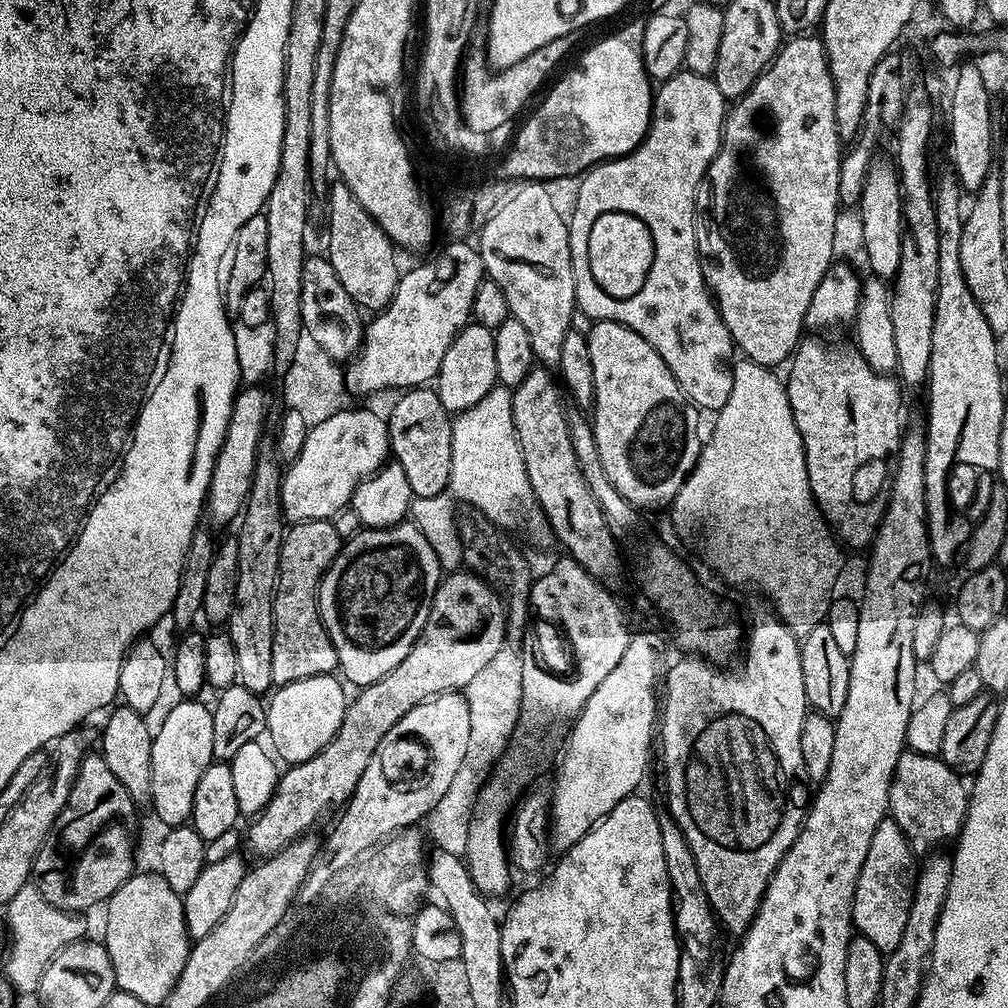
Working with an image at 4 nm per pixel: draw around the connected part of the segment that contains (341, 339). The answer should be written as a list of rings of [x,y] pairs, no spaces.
[[[323,255],[305,257],[302,268],[302,295],[299,302],[302,310],[303,329],[322,346],[334,362],[349,361],[363,343],[363,319],[360,320],[359,305],[353,302],[342,282],[334,273],[333,264]]]

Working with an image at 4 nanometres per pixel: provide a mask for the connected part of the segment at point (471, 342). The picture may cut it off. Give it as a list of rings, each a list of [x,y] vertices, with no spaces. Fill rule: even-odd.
[[[470,322],[450,342],[450,350],[442,354],[442,366],[434,381],[434,389],[447,412],[465,412],[470,406],[482,402],[491,388],[497,387],[495,368],[495,331]]]

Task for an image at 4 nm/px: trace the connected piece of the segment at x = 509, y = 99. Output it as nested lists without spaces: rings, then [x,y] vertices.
[[[481,14],[480,17],[473,17],[469,23],[468,40],[462,60],[462,73],[460,76],[460,101],[459,111],[462,122],[475,133],[491,135],[492,131],[500,129],[506,125],[533,96],[547,78],[548,74],[561,62],[562,58],[569,52],[572,44],[569,37],[555,39],[554,42],[547,43],[546,46],[528,55],[526,59],[520,59],[510,67],[493,71],[490,69],[488,62],[488,18],[487,15]]]

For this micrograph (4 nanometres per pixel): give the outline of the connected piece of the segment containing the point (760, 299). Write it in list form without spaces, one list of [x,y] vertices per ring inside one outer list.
[[[796,34],[785,39],[779,52],[773,58],[765,72],[752,83],[750,90],[741,96],[727,109],[724,117],[724,133],[720,139],[720,149],[710,162],[706,177],[706,196],[708,192],[708,225],[703,225],[698,236],[702,274],[720,309],[720,317],[730,330],[733,345],[740,348],[747,359],[753,360],[763,368],[775,369],[776,364],[783,365],[796,351],[806,332],[806,310],[810,310],[810,302],[814,298],[814,290],[818,290],[818,282],[834,263],[832,247],[834,246],[834,226],[837,213],[842,208],[839,196],[839,170],[842,157],[842,141],[836,125],[836,87],[832,81],[832,71],[828,69],[828,55],[824,49],[824,41],[816,34]]]

